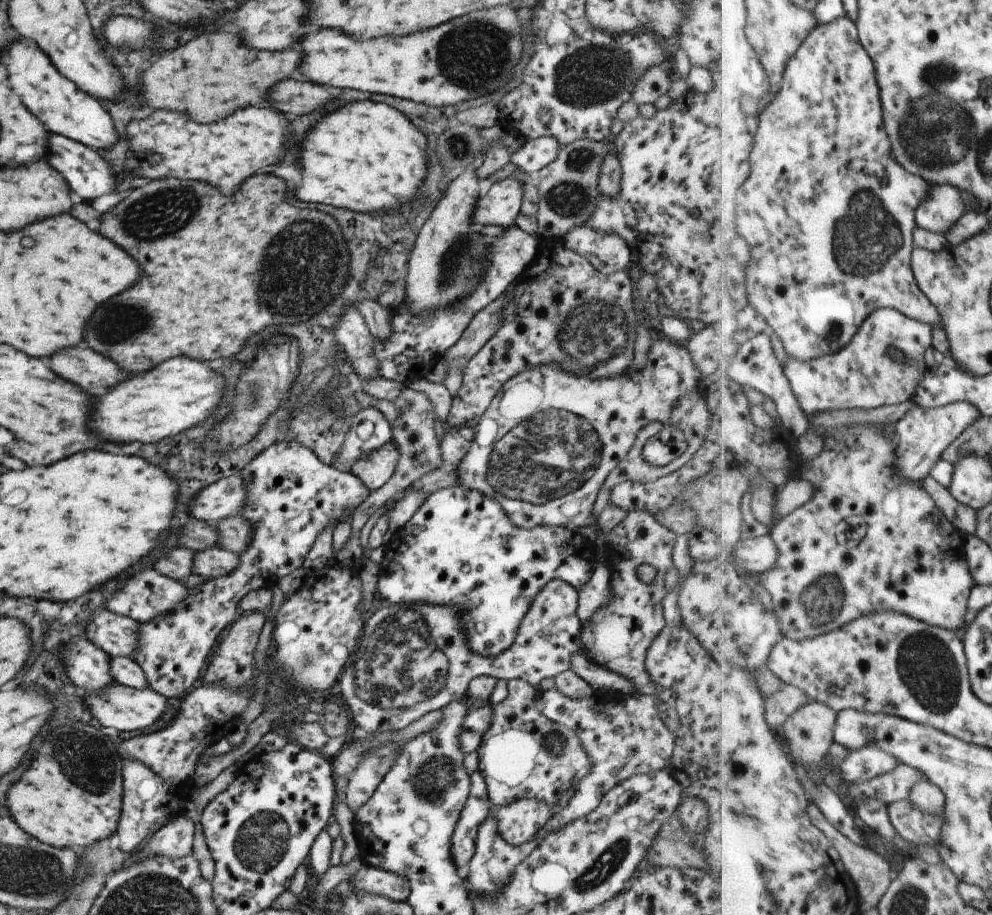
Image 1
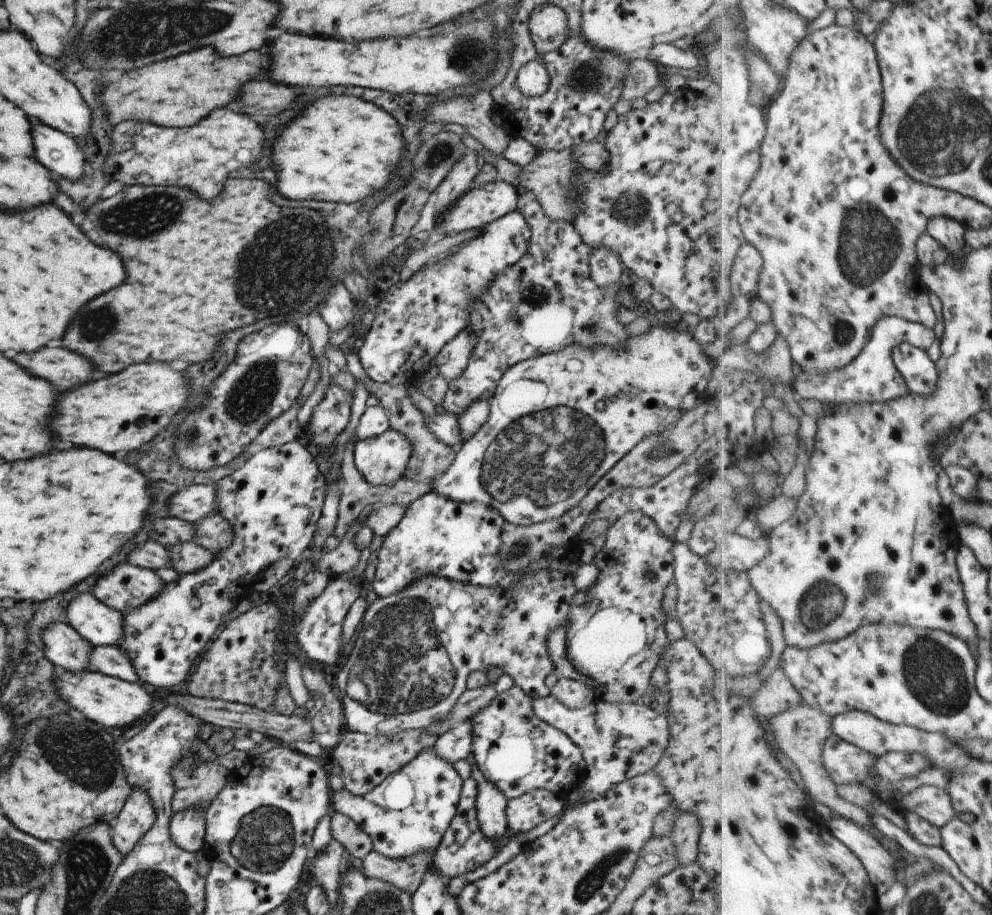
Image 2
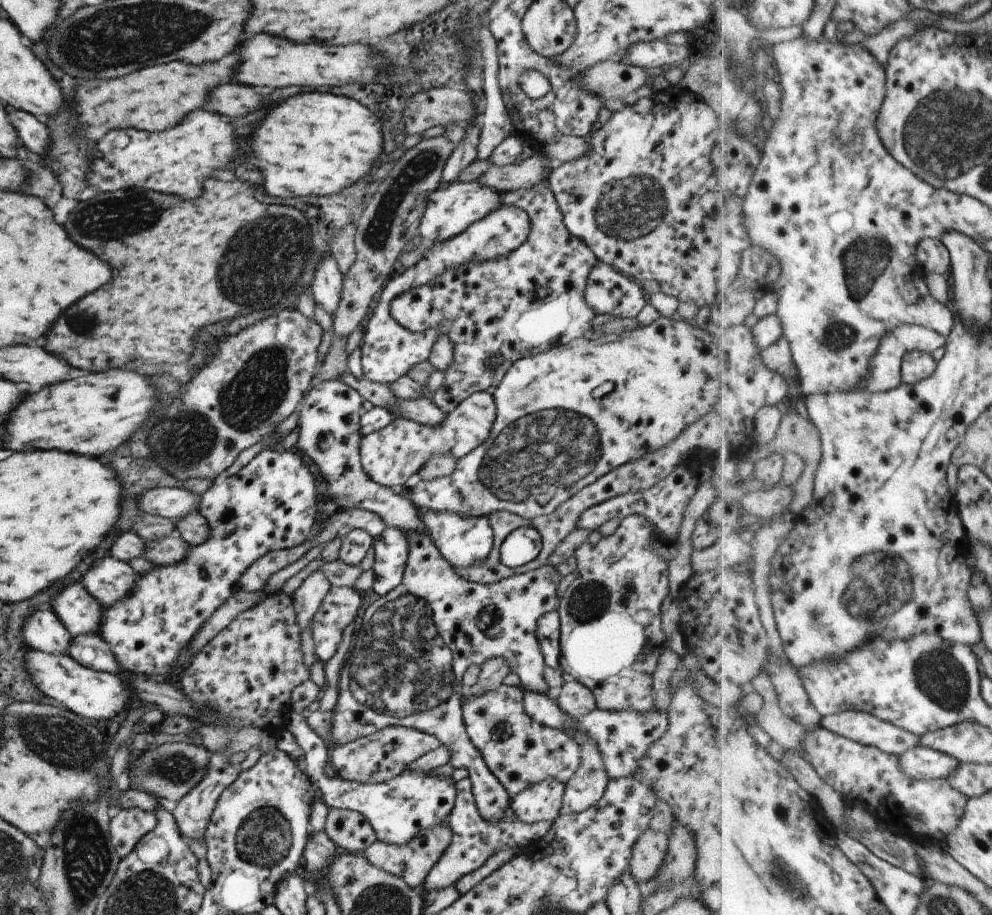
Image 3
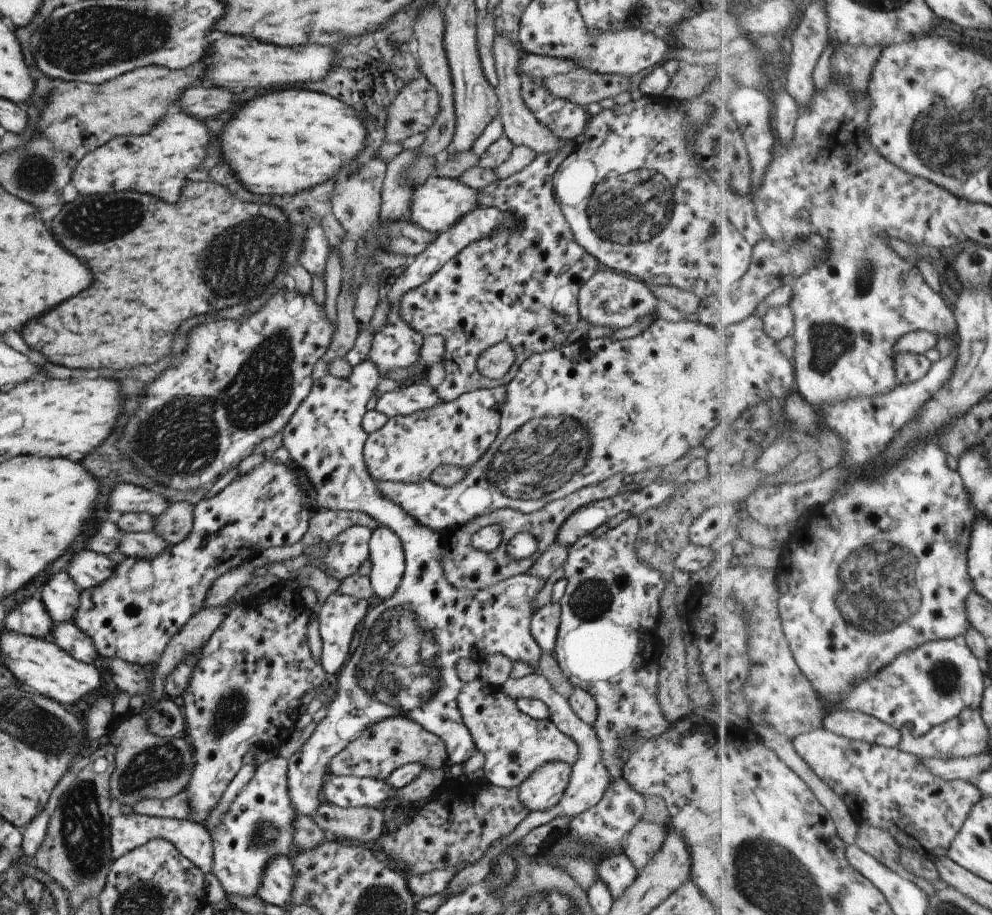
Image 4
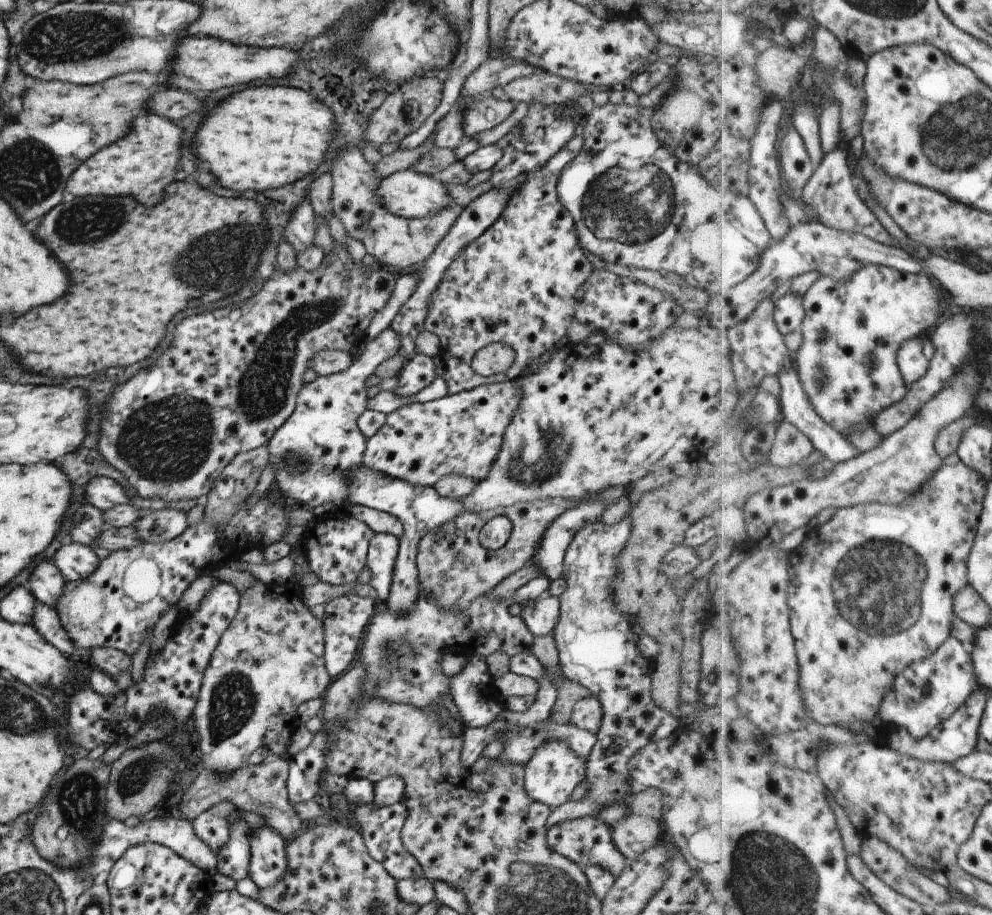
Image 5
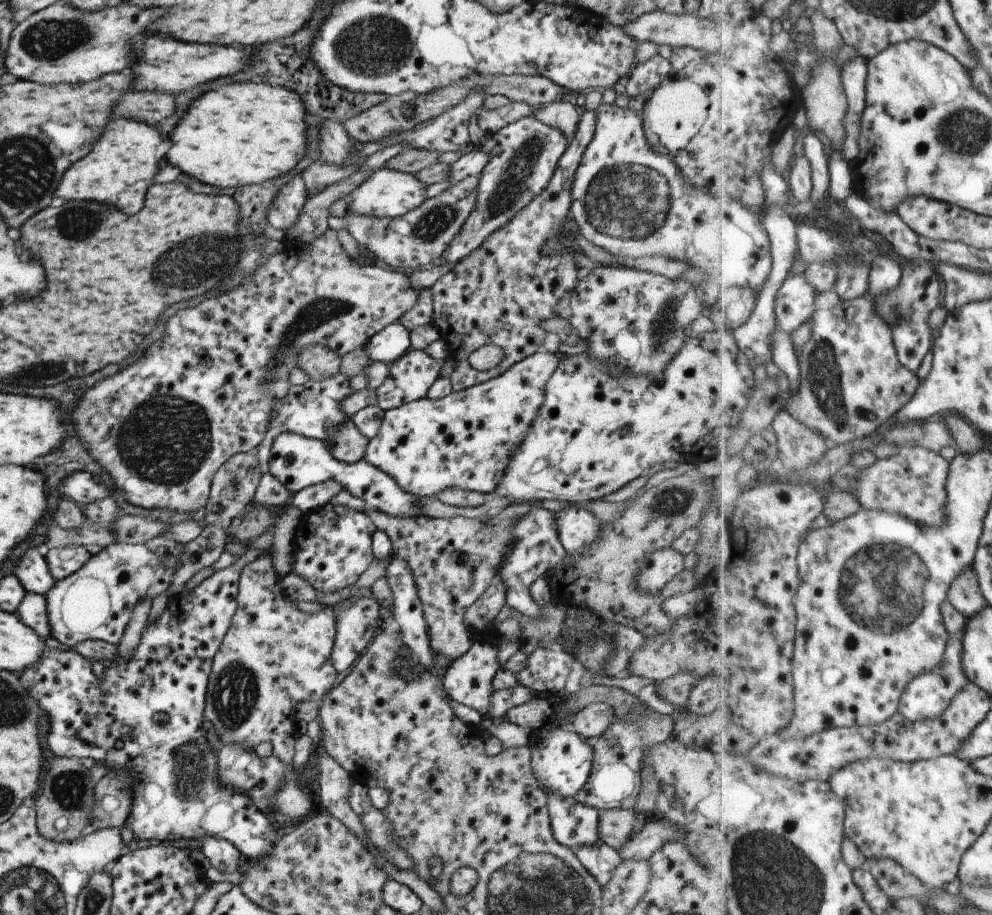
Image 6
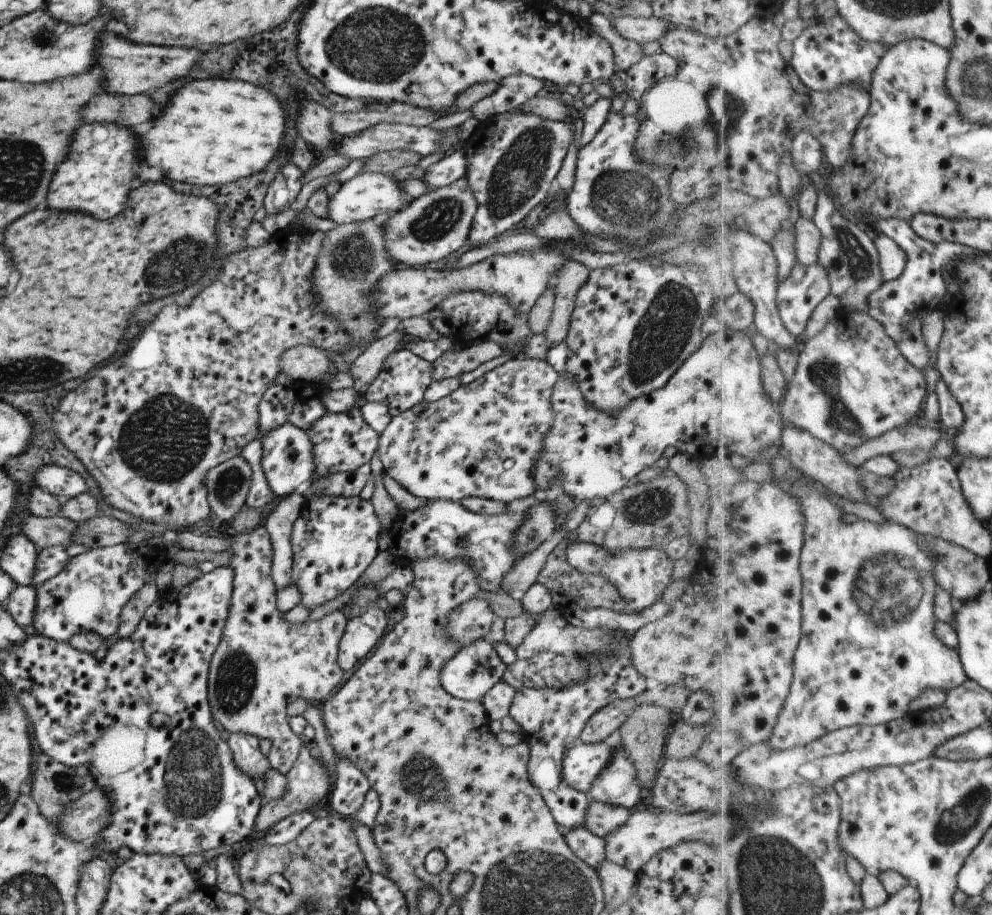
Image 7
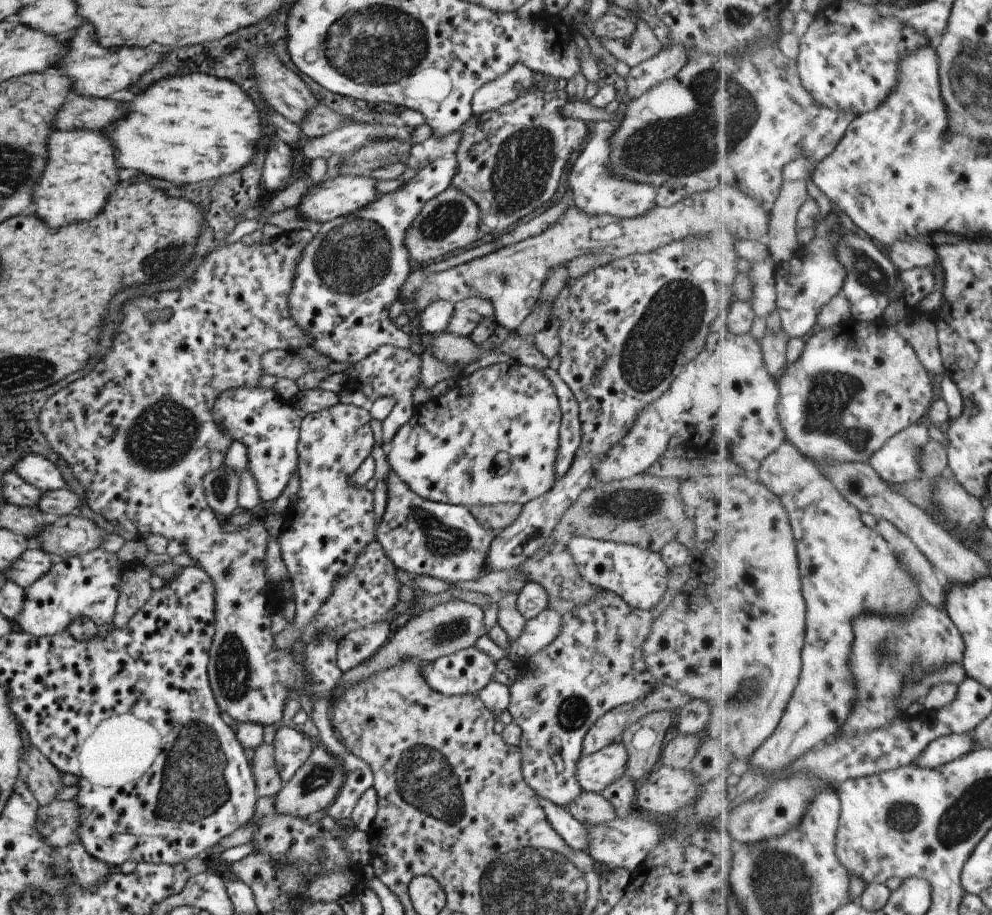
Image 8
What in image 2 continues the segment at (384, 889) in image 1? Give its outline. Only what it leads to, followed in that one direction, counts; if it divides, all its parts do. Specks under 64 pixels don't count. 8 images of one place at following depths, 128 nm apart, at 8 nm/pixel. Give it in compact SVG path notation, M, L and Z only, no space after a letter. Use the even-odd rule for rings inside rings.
M370 851L358 865L365 878L381 880L411 895L419 886L421 876L425 874L430 861L429 854L425 852L413 854L413 858L405 860L389 860L377 852Z

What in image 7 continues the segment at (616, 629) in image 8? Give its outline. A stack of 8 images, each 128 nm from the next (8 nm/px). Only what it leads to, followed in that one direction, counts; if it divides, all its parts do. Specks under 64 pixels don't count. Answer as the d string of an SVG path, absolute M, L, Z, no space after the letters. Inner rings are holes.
M617 631L613 634L613 656L605 656L603 660L597 660L597 656L582 656L582 662L587 666L587 678L583 682L567 684L561 688L519 688L511 700L511 706L508 707L508 716L521 728L522 742L529 748L529 760L526 766L527 779L543 798L547 809L549 810L553 821L557 825L559 831L564 835L568 830L583 828L585 826L585 812L589 810L589 799L585 793L574 790L571 786L567 786L561 778L561 758L563 754L575 744L579 742L579 734L585 726L585 720L589 718L593 712L597 712L599 708L610 704L615 700L630 700L644 692L645 678L641 674L637 674L637 670L631 666L631 654L629 652L628 638L623 636L625 631Z

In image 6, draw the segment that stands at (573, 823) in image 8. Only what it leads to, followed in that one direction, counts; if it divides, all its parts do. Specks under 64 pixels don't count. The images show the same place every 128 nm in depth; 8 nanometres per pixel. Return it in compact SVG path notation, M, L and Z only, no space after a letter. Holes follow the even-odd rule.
M601 841L596 845L579 845L573 851L581 866L591 876L594 876L600 887L609 880L613 868L622 861L620 853L617 850Z

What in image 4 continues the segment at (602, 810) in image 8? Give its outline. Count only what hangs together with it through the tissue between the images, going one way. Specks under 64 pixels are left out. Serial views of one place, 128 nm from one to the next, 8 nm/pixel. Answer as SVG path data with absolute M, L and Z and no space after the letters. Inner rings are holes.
M640 818L624 836L620 848L639 870L661 848L666 833L667 829Z

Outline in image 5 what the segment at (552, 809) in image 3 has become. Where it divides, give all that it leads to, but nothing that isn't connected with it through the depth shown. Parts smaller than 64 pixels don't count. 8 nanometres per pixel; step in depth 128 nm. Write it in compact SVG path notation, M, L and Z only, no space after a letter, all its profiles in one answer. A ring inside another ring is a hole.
M545 741L544 745L532 752L531 758L524 764L524 789L533 799L550 808L570 800L571 791L581 783L586 774L586 761L578 757L561 741Z

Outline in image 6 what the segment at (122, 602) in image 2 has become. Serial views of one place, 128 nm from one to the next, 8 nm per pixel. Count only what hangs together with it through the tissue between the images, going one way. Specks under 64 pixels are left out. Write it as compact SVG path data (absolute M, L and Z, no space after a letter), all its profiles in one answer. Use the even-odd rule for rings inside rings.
M67 545L43 551L48 573L51 578L61 580L81 568L90 557L85 547Z

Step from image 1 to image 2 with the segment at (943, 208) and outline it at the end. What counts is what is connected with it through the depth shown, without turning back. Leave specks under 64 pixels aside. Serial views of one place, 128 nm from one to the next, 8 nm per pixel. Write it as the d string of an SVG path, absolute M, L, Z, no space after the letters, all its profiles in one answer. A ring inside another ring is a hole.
M933 217L928 224L928 233L945 246L951 260L959 260L967 254L967 231L965 225L947 217Z

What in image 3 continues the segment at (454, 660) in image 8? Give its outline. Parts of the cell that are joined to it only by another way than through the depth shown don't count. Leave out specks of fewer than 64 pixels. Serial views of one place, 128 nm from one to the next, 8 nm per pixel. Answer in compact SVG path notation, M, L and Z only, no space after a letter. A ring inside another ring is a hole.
M502 685L493 692L487 692L487 694L475 696L475 698L471 696L467 700L463 700L460 706L462 722L469 742L478 754L481 754L485 767L503 786L509 798L527 790L527 788L531 788L533 784L539 784L545 778L555 778L557 782L565 784L581 764L579 746L560 730L542 726L529 718L523 711L523 696L524 693L518 686Z

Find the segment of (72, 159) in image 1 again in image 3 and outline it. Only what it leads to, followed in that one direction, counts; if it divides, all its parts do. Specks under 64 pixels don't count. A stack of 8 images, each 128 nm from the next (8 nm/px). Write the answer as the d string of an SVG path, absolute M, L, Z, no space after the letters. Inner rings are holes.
M11 110L7 116L17 136L21 138L21 144L35 154L43 155L48 145L48 132L45 132L45 126L39 122L41 119L19 110Z

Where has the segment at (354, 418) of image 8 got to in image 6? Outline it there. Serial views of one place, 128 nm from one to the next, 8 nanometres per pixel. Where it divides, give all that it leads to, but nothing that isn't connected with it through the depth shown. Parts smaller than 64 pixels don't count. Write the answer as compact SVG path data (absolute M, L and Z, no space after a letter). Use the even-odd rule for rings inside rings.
M351 416L345 417L340 427L333 431L326 442L329 454L339 462L353 464L363 459L368 438L361 434ZM348 507L314 513L296 529L293 542L292 572L305 579L315 590L329 592L351 586L374 559L371 537L376 526L365 511Z

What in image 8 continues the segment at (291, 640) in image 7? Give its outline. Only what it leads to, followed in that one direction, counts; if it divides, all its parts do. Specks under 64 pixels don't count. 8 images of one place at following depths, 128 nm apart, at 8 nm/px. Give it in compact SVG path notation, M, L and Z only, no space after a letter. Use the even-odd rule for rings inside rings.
M295 229L281 233L273 242L269 244L253 243L245 244L241 241L227 244L227 246L218 246L215 250L209 251L202 259L201 264L195 268L192 277L184 280L181 286L175 290L165 290L158 292L156 295L149 296L136 296L132 299L127 299L120 306L120 313L122 319L113 330L113 336L110 338L110 350L107 349L103 357L89 369L87 374L73 380L60 388L57 392L50 394L41 405L37 415L37 422L39 422L39 432L43 434L43 438L47 440L47 444L51 450L59 456L60 459L65 461L69 466L71 474L73 474L77 484L83 488L85 502L87 506L95 513L100 514L107 522L116 525L120 530L119 534L123 531L134 532L137 537L145 537L147 534L163 535L168 541L177 540L184 546L184 552L187 556L196 563L196 566L202 568L205 574L210 578L212 586L214 587L214 637L212 638L208 650L208 665L206 668L208 683L212 690L213 698L217 703L218 709L225 712L229 718L231 717L236 724L240 722L252 722L264 726L265 724L274 724L276 728L275 735L272 740L272 755L273 764L276 766L277 774L281 779L282 784L286 783L292 778L296 770L307 760L310 752L313 750L313 744L309 741L305 734L302 734L296 727L280 727L279 720L281 718L281 711L287 698L290 694L294 693L295 689L301 689L308 695L308 686L311 686L311 695L323 696L323 694L330 694L331 690L336 687L338 680L341 676L340 668L336 663L336 648L337 641L332 637L319 635L310 641L303 650L303 662L301 666L309 672L313 682L304 682L299 666L293 661L291 657L291 648L283 650L275 650L273 648L273 635L269 631L269 624L271 622L272 612L267 606L266 598L264 595L264 588L266 585L266 578L264 575L264 552L266 547L266 540L269 538L265 527L260 521L251 521L246 527L240 528L238 531L231 533L221 533L219 528L222 524L222 519L215 514L211 508L205 505L204 490L202 487L202 478L213 469L218 469L223 464L224 449L229 446L232 441L229 436L223 433L212 419L212 404L216 398L223 394L224 390L233 389L237 387L256 387L257 380L264 374L260 365L260 358L264 352L270 350L298 350L310 346L310 337L299 328L288 311L288 304L286 298L290 291L292 280L295 278L295 270L297 260L299 260L301 251L304 246L312 239L311 232L307 229ZM151 313L156 315L155 320L146 318L146 314Z

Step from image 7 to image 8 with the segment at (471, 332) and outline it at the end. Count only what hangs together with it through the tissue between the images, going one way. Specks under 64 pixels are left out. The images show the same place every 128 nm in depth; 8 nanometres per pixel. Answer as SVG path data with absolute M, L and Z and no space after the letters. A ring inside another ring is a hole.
M464 298L454 303L452 310L452 316L443 330L445 333L451 332L464 337L475 328L481 318L487 317L495 322L492 304L485 299Z

